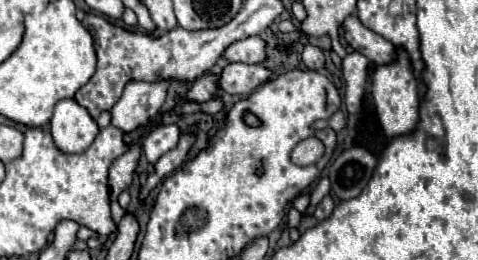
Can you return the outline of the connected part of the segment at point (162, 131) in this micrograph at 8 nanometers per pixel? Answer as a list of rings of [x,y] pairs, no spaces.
[[[162,125],[156,127],[142,143],[144,155],[150,163],[156,163],[164,153],[168,153],[170,149],[174,149],[178,145],[180,139],[180,131],[176,125]]]

